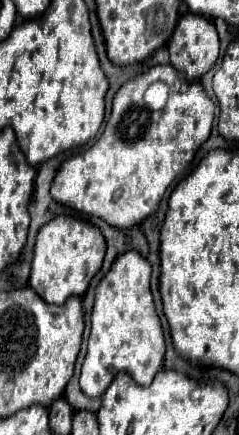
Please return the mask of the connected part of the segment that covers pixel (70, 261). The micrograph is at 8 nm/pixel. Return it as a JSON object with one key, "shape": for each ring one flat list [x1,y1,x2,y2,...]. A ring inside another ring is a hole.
{"shape":[[55,216,41,226,33,250,29,286,49,304,65,304,69,296,83,296,91,278,99,272,105,258,107,242,101,230,85,220,71,216]]}

